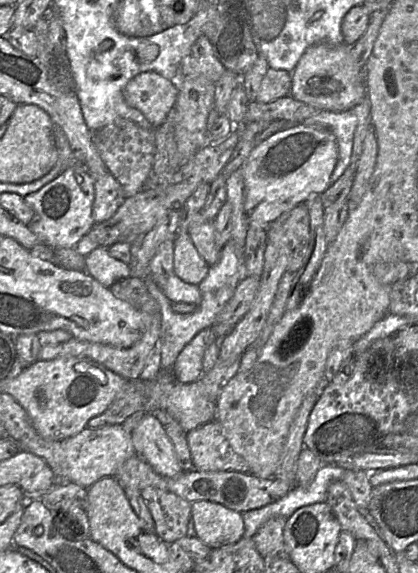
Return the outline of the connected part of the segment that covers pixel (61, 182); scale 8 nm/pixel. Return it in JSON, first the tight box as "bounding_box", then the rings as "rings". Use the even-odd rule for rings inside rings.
{"bounding_box":[24,162,94,249],"rings":[[[77,162],[38,191],[24,196],[24,201],[34,211],[34,217],[27,226],[51,249],[73,248],[94,226],[94,197],[94,176],[84,164]]]}

